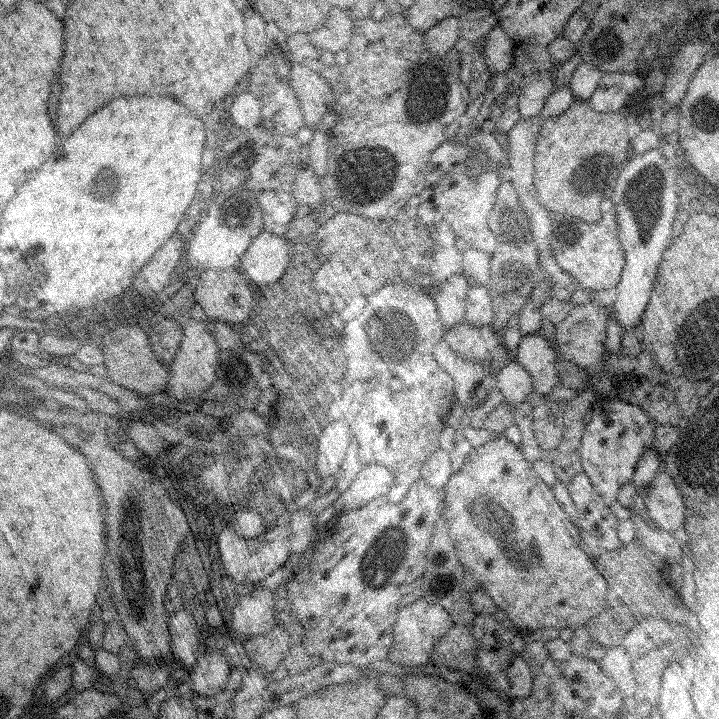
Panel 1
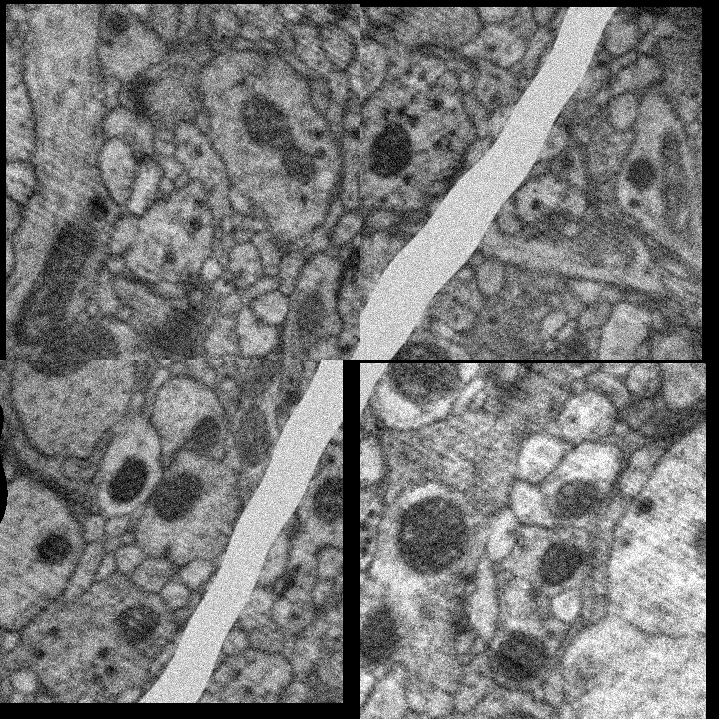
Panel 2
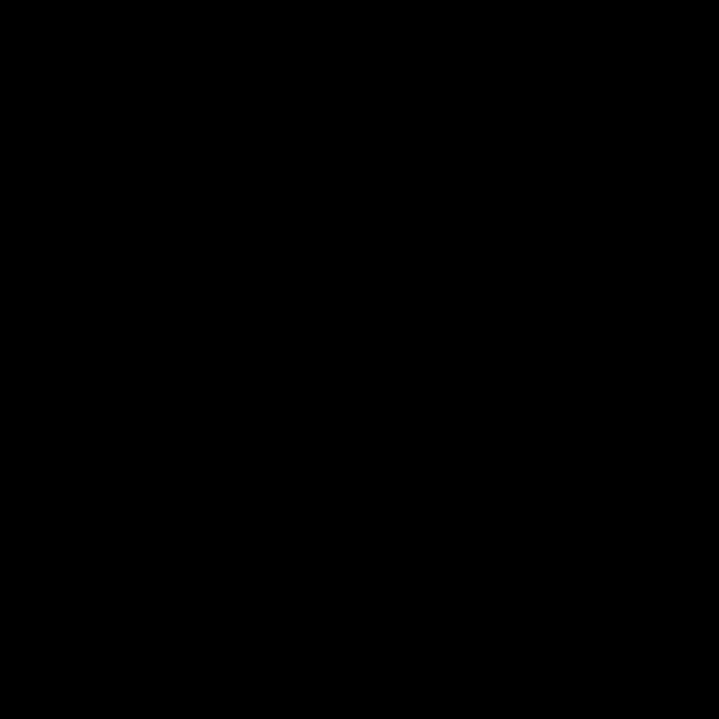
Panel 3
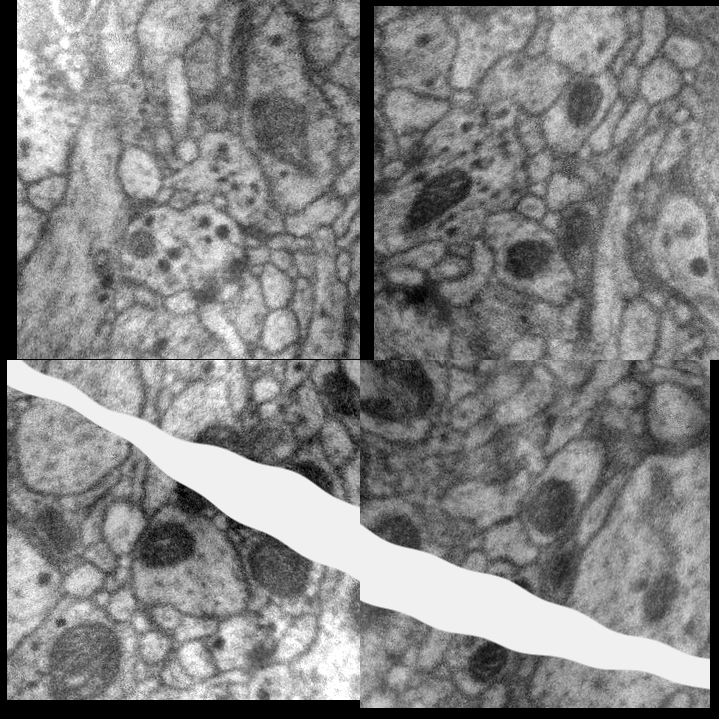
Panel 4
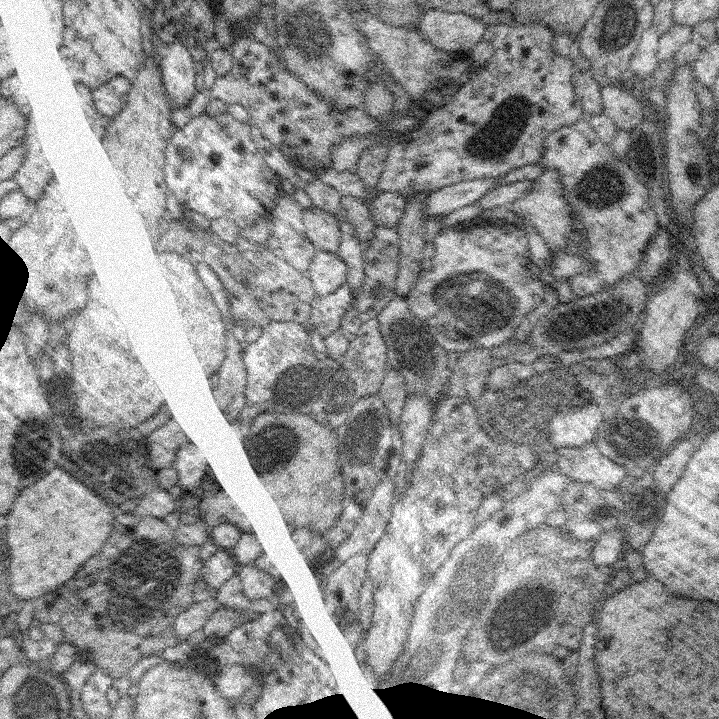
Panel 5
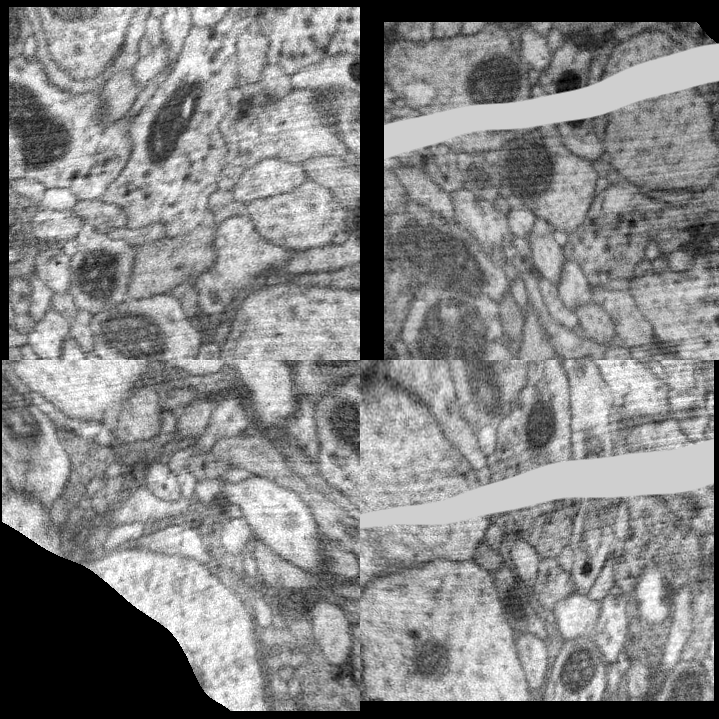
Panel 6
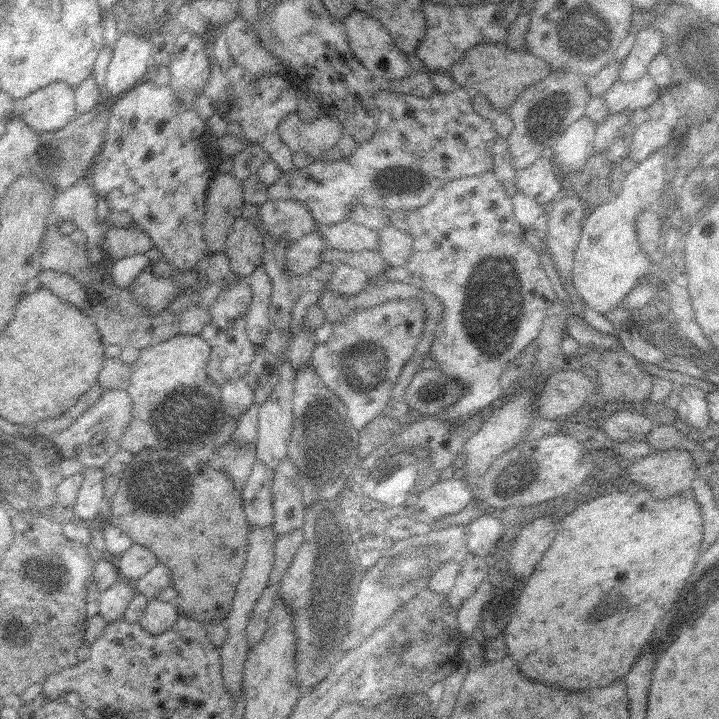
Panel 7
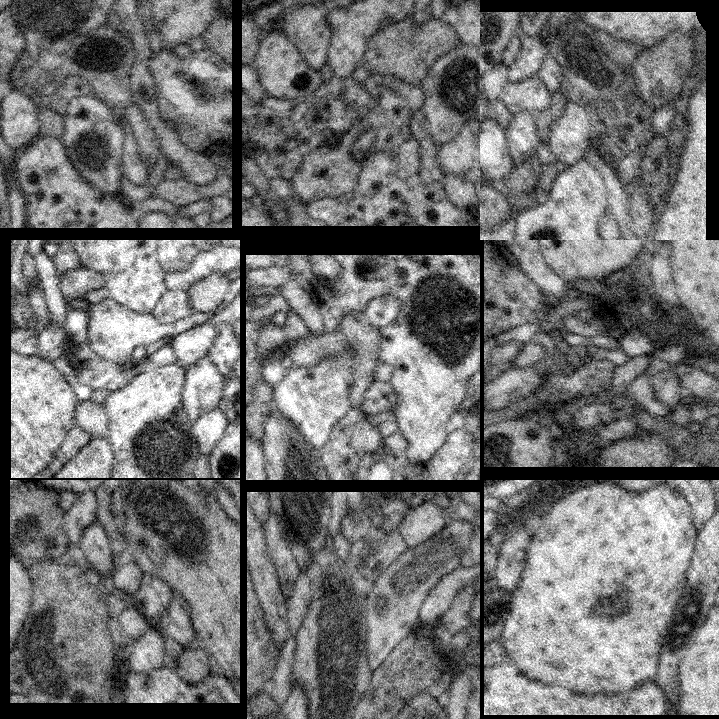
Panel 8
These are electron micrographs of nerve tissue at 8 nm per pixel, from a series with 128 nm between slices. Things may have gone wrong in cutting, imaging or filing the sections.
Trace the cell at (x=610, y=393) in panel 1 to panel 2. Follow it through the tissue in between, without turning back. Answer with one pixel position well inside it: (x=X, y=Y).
(x=221, y=341)

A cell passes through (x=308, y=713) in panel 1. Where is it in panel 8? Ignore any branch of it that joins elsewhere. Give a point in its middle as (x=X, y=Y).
(x=401, y=48)

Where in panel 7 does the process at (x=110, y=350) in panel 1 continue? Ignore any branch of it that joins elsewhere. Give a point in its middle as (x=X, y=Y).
(x=671, y=474)

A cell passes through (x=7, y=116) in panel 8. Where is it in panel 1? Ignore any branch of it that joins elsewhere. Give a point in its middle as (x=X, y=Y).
(x=664, y=503)

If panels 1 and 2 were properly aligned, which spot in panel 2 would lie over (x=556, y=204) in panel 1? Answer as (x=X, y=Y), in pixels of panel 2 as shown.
(x=212, y=462)

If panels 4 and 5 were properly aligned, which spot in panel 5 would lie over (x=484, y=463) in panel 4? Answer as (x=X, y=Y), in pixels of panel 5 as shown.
(x=556, y=377)

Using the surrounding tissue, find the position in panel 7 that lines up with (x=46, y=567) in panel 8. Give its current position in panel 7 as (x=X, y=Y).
(x=29, y=527)

